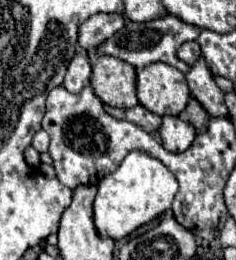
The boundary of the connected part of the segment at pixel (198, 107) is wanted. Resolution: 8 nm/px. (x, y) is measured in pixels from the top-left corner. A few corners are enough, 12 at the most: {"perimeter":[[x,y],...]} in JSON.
{"perimeter":[[190,98],[180,118],[190,122],[198,134],[208,128],[208,112]]}

